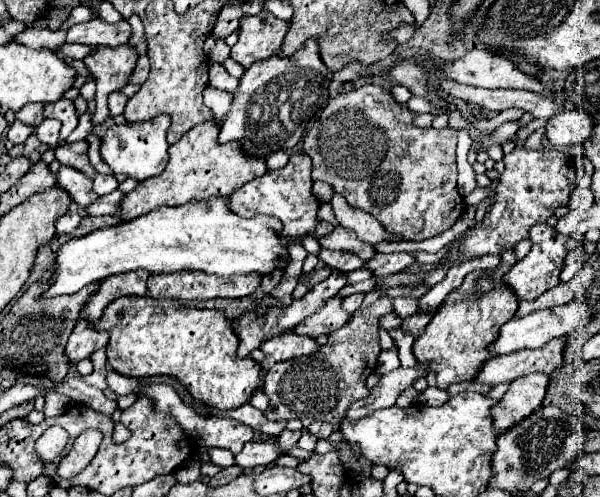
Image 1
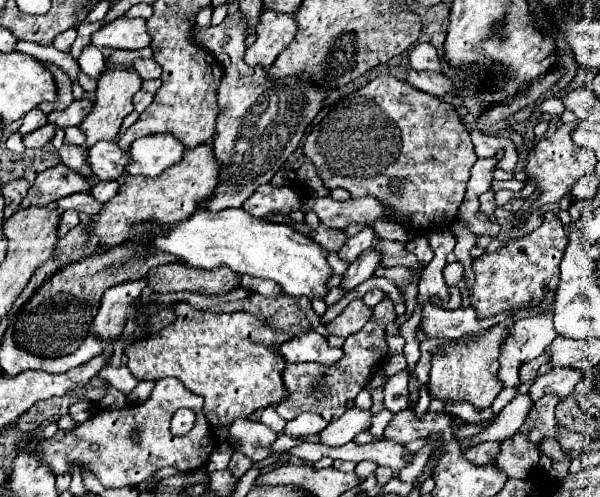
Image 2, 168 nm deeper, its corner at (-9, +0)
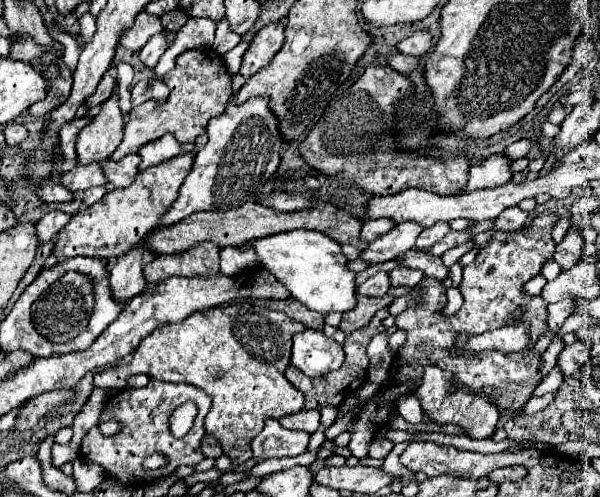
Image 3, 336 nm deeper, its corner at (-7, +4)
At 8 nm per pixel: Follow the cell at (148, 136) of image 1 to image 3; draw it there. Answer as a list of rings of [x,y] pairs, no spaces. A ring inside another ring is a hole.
[[[162,136],[162,140],[156,140],[154,144],[146,144],[146,148],[142,148],[140,170],[158,166],[158,164],[162,164],[170,158],[176,158],[180,154],[186,154],[186,152],[196,152],[196,144],[178,144],[178,140],[174,140],[174,136]]]

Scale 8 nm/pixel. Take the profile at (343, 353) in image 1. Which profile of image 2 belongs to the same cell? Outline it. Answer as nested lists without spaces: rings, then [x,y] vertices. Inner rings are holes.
[[[386,298],[372,308],[372,316],[366,322],[366,326],[360,332],[346,338],[346,342],[342,346],[344,356],[338,360],[338,364],[332,364],[332,366],[322,366],[318,362],[286,364],[282,378],[284,378],[288,396],[276,404],[276,412],[284,420],[294,420],[302,412],[320,414],[326,422],[338,420],[346,412],[346,404],[350,400],[354,400],[360,390],[364,390],[364,386],[368,384],[368,376],[384,364],[384,360],[388,356],[384,328],[386,328],[386,324],[390,324],[394,320],[396,320],[394,304]]]

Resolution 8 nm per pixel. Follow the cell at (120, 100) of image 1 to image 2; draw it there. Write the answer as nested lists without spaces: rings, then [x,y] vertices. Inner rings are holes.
[[[144,90],[136,92],[134,98],[132,98],[132,102],[134,102],[134,110],[136,110],[136,112],[142,112],[142,110],[152,102],[152,98],[154,98],[152,92],[144,92]]]

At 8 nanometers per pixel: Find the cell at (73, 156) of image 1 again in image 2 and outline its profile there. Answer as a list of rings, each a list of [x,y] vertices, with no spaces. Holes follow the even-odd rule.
[[[98,142],[88,148],[88,164],[98,180],[118,180],[128,164],[128,152],[116,142]]]

